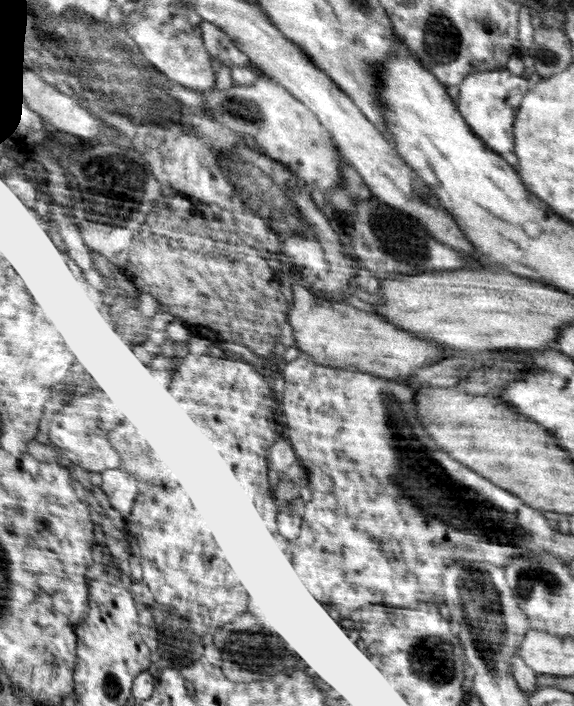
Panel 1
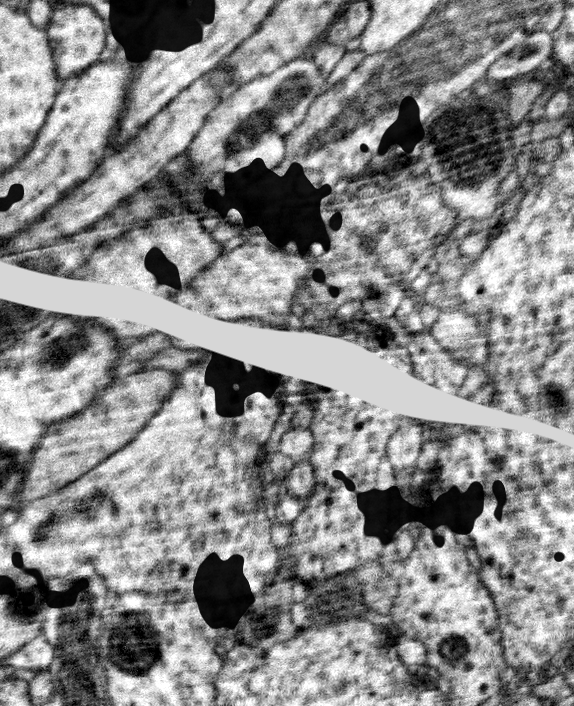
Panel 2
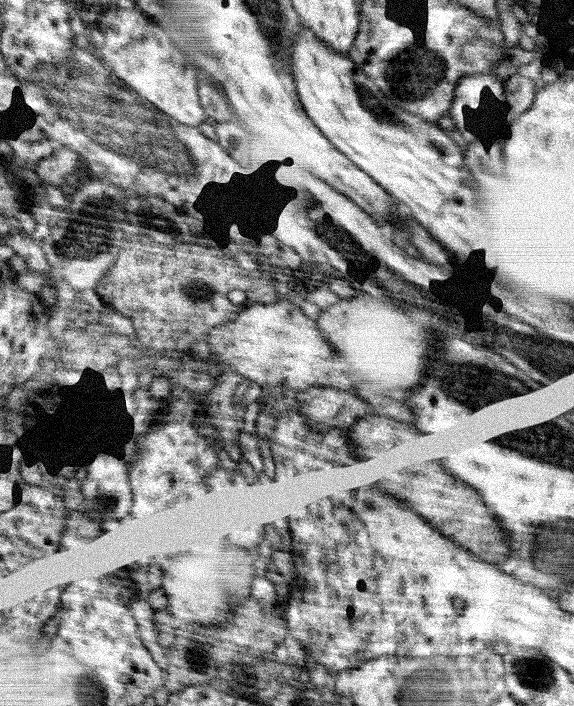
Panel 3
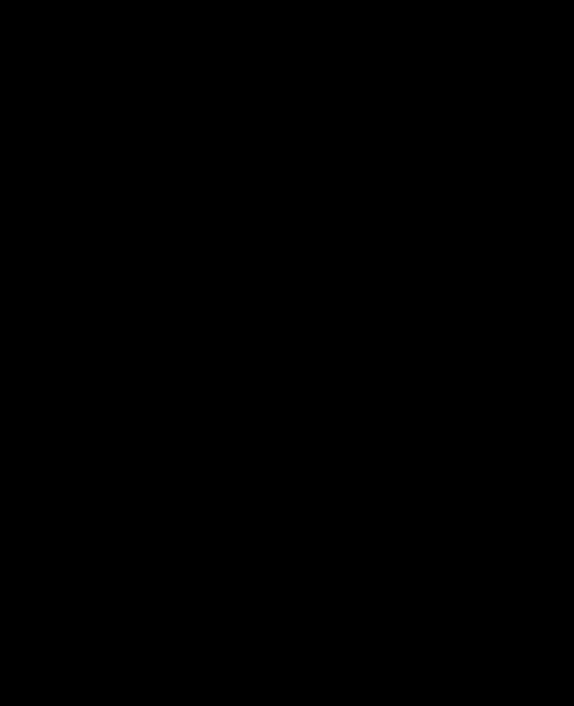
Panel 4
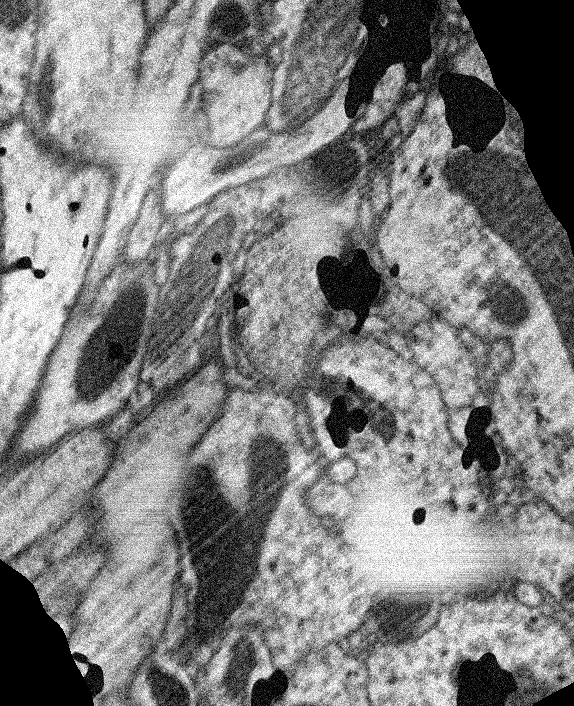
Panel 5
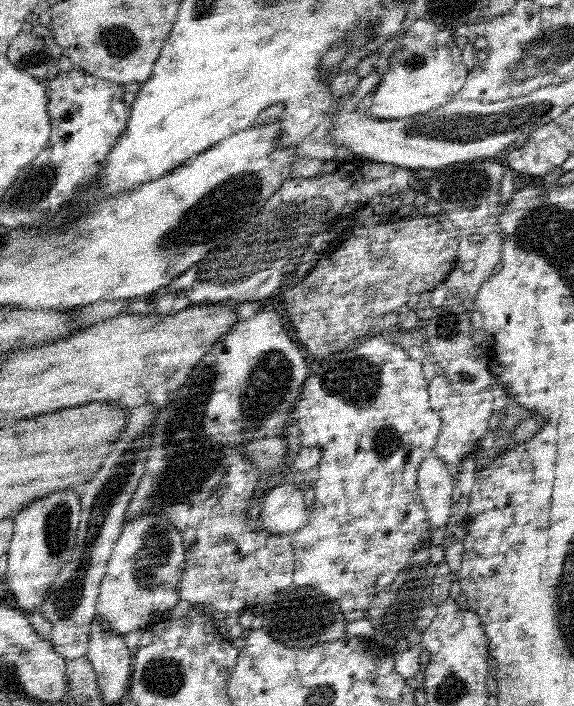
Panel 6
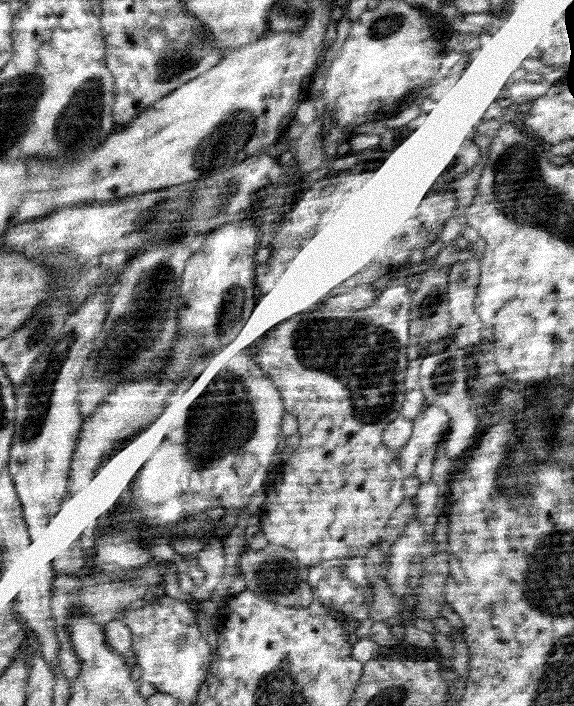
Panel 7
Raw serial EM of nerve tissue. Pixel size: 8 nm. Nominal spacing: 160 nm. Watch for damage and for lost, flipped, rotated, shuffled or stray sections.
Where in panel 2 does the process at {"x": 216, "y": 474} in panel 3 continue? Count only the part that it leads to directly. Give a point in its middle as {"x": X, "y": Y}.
{"x": 296, "y": 442}

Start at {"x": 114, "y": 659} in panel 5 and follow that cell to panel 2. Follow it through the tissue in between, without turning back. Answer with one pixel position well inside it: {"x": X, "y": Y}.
{"x": 66, "y": 451}

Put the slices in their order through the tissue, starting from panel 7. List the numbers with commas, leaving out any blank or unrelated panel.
7, 6, 5, 1, 2, 3

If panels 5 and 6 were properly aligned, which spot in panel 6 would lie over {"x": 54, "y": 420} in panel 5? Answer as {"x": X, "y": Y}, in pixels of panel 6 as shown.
{"x": 105, "y": 270}

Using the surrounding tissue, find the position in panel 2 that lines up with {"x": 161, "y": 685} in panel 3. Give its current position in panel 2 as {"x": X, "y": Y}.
{"x": 391, "y": 622}

